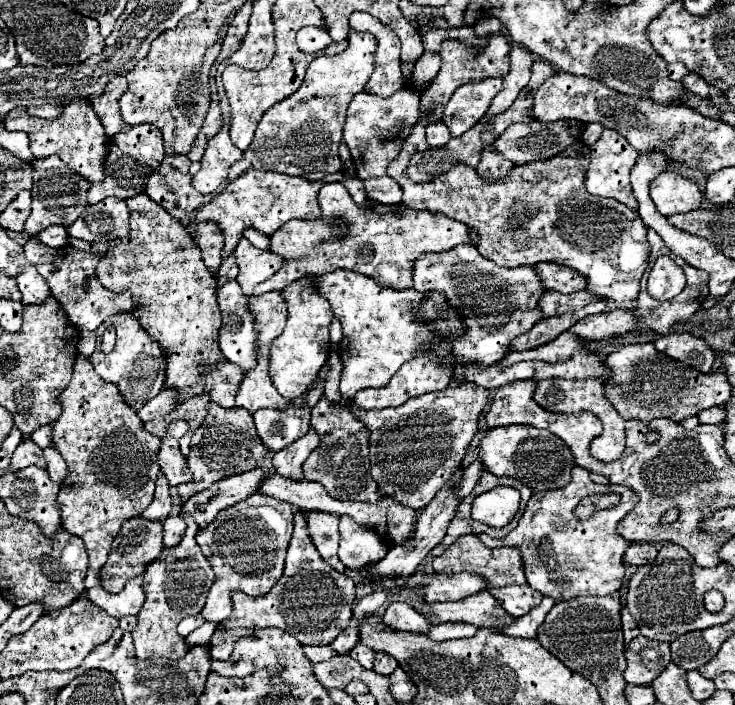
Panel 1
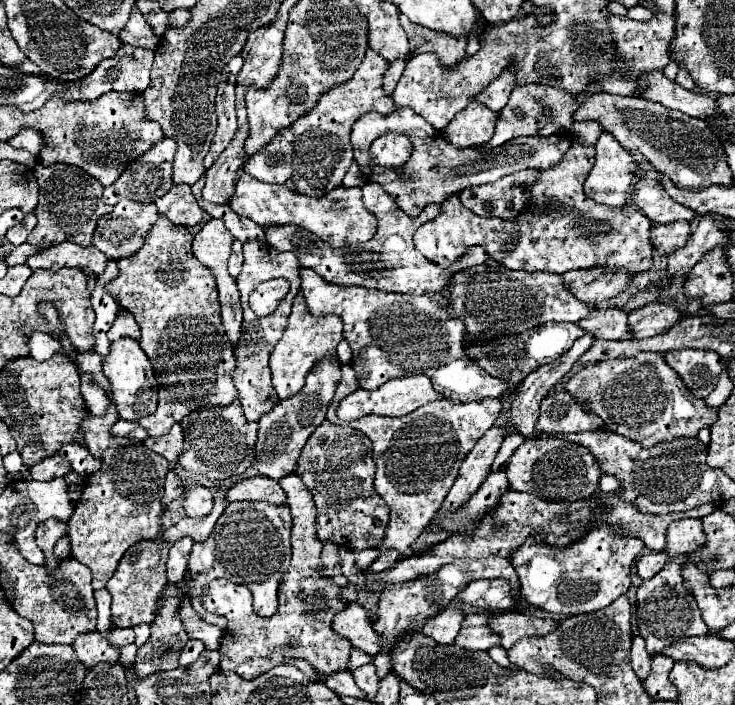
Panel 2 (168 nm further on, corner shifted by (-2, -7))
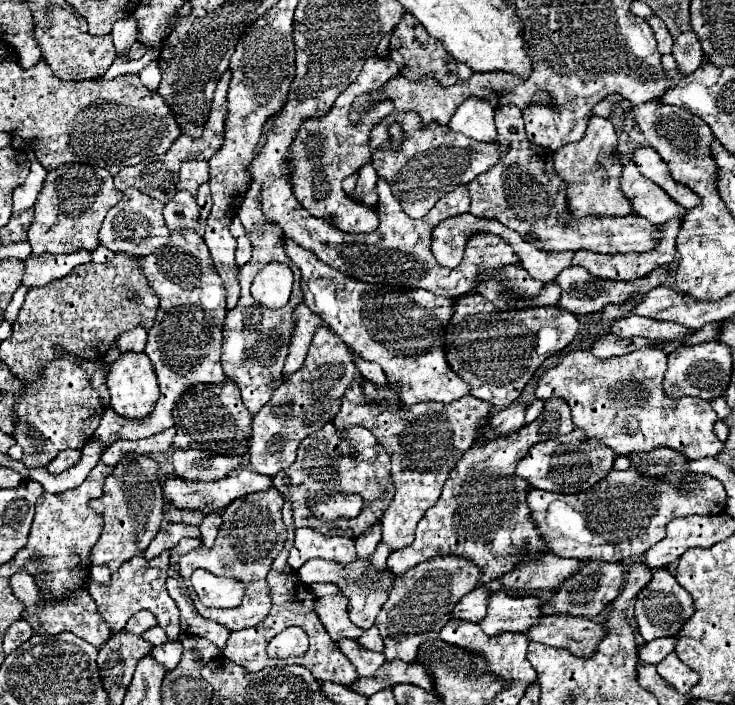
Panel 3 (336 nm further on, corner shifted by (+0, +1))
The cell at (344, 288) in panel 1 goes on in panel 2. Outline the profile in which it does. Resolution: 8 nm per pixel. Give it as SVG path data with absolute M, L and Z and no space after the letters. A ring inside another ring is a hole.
M300 268L302 278L302 294L306 298L308 310L314 316L326 316L334 314L340 316L344 322L342 336L352 348L352 368L358 374L360 388L372 390L380 388L386 380L402 378L408 374L424 374L432 380L432 386L452 402L472 402L482 398L500 398L506 390L506 380L498 380L492 376L486 376L482 368L478 368L472 360L466 358L462 350L462 338L464 338L464 322L456 316L448 314L450 300L448 296L440 294L422 294L422 296L410 296L410 294L392 294L382 290L368 290L358 286L336 286L326 282L322 276L318 276L314 270Z

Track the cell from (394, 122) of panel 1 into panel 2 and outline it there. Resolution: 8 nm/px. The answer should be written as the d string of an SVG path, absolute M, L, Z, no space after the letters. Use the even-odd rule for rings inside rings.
M396 108L390 116L382 116L376 112L368 112L362 116L354 128L352 128L352 146L354 146L354 158L368 182L380 184L398 204L398 208L408 214L408 216L418 216L428 204L440 204L446 198L470 188L470 186L480 186L480 184L490 184L496 182L498 178L526 170L526 168L538 168L538 170L548 170L556 166L566 150L572 144L572 134L562 134L562 136L530 136L530 138L514 138L498 148L482 150L482 148L460 148L450 144L442 134L440 140L436 128L432 128L422 116L418 116L410 108ZM386 132L402 132L412 140L414 152L410 160L406 162L404 170L406 176L398 176L390 168L382 168L370 160L370 144L386 134ZM440 166L440 168L436 168Z

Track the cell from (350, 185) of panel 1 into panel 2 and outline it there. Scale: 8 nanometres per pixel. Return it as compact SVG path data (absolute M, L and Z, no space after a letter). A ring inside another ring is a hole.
M242 174L236 184L236 196L230 202L230 208L254 220L260 226L270 224L296 224L302 226L322 240L326 240L332 248L340 248L346 244L360 244L370 240L376 234L376 218L372 212L366 210L362 202L362 190L360 188L334 188L334 192L314 200L310 196L302 196L296 192L290 192L290 188L282 188L278 184L266 184L250 174Z

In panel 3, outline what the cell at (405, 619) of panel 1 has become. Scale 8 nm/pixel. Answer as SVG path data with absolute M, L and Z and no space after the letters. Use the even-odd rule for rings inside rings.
M474 588L472 592L464 594L460 598L460 602L456 604L452 618L454 620L466 620L466 622L478 622L484 618L486 614L486 606L488 606L488 596L490 592L484 588Z

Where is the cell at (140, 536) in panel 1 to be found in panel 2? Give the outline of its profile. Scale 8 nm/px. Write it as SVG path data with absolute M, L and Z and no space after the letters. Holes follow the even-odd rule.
M142 540L142 544L134 544L122 556L118 570L108 580L106 588L112 594L112 618L116 628L130 628L130 624L152 624L156 612L160 608L160 600L166 588L166 558L168 558L166 544L158 540Z

